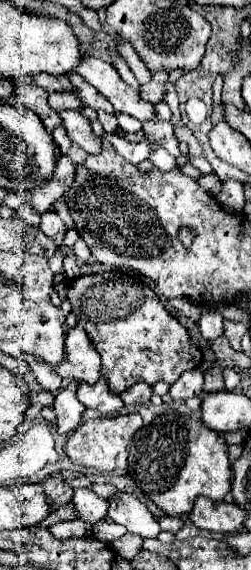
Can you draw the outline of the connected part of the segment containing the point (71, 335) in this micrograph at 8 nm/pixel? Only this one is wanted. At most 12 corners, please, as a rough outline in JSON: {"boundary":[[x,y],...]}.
{"boundary":[[78,325],[66,331],[64,379],[100,379],[98,351]]}

